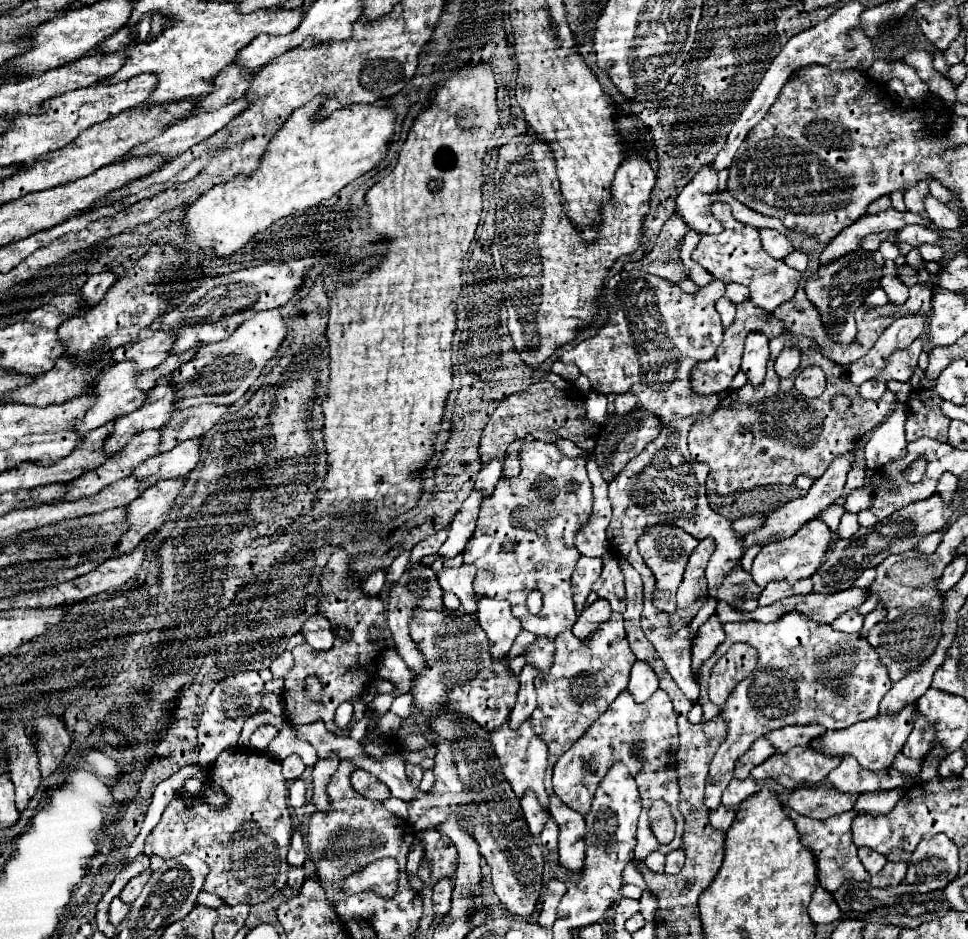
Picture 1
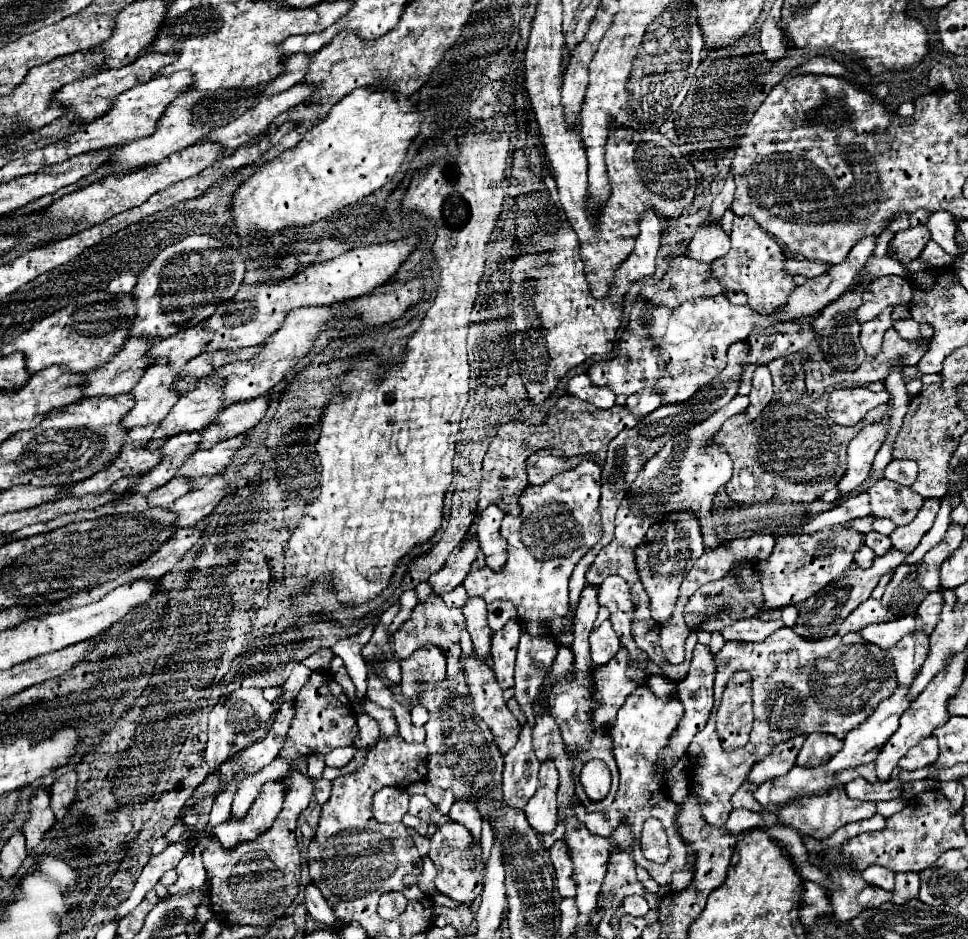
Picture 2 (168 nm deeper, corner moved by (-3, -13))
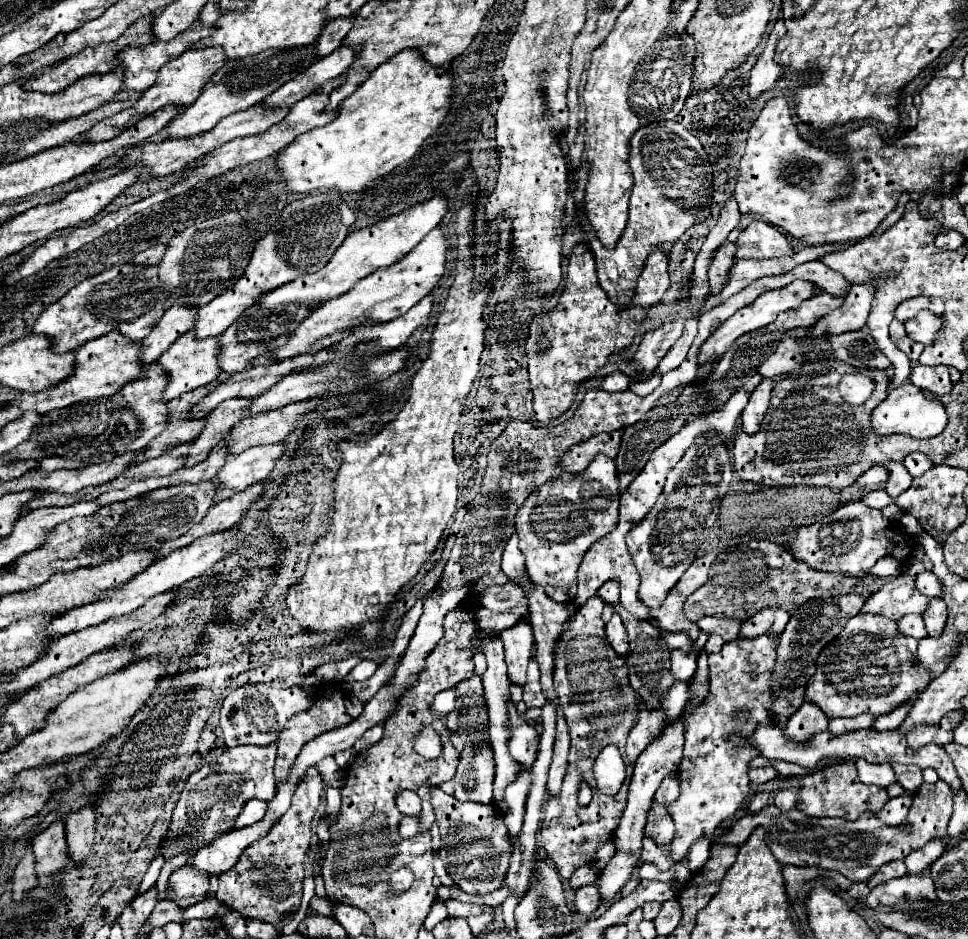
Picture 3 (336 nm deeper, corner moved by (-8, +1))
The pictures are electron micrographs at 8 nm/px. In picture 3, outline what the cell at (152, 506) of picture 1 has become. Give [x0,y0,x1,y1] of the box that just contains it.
[215,443,283,501]

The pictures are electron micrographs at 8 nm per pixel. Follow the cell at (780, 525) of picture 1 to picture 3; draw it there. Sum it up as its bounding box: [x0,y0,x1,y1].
[871,383,947,437]

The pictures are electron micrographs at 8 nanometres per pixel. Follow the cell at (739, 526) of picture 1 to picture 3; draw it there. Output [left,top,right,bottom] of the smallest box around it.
[861,489,891,509]

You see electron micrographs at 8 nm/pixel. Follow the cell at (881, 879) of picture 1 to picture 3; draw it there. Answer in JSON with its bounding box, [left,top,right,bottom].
[905,841,945,875]

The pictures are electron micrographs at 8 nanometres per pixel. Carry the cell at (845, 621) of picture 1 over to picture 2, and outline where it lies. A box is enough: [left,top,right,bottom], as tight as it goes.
[860,615,916,649]

